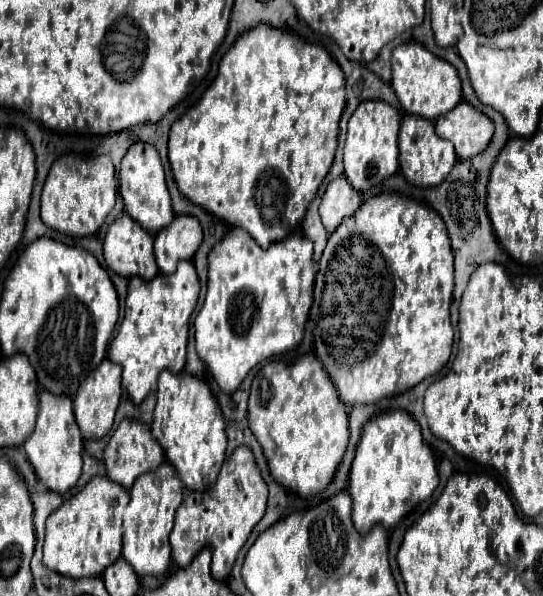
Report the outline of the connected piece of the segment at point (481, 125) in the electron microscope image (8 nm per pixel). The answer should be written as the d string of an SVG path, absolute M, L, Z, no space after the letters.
M462 100L456 108L436 118L436 134L450 140L458 158L466 160L480 154L488 146L494 134L494 124L486 114Z

